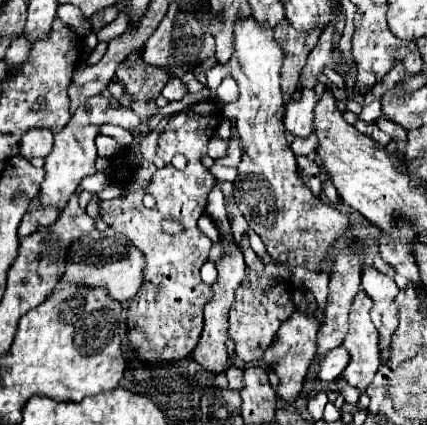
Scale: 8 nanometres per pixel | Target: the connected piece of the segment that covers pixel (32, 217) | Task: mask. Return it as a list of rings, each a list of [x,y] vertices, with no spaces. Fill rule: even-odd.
[[[37,205],[35,209],[31,209],[31,211],[25,213],[25,217],[23,217],[21,225],[19,225],[19,237],[21,237],[21,239],[27,237],[29,233],[37,231],[37,227],[43,227],[43,225],[49,227],[49,225],[53,225],[53,221],[59,217],[59,213],[61,213],[61,211],[57,211],[57,209],[53,209],[53,207]]]

